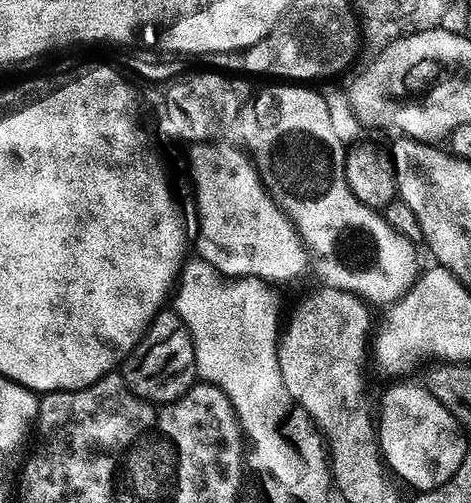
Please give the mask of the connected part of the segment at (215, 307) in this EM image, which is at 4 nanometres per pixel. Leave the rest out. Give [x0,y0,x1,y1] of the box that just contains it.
[175,263,295,421]

